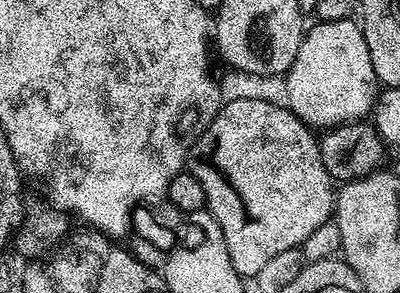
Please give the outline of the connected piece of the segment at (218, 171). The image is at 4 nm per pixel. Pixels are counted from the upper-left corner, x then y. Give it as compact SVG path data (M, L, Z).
M233 99L230 103L229 100L222 102L219 113L211 121L211 125L207 125L207 129L194 138L187 160L187 170L190 175L197 178L199 185L203 185L206 208L213 214L213 219L219 221L219 229L223 229L223 241L227 241L227 253L231 253L231 261L242 277L256 277L271 257L278 256L284 250L300 248L304 239L311 238L328 219L330 222L335 211L335 181L323 165L318 136L314 134L309 124L304 123L296 113L289 110L288 106L278 103L272 103L269 99Z

